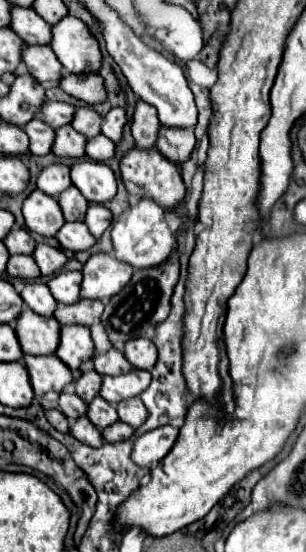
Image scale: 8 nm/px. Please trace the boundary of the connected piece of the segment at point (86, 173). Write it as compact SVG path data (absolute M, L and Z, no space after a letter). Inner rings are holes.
M80 159L72 165L72 183L90 203L106 203L116 195L116 177L106 163Z

